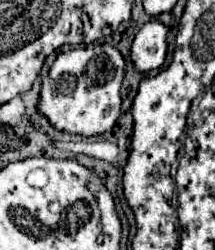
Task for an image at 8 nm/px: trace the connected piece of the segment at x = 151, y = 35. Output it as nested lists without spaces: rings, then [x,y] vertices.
[[[160,20],[146,22],[132,42],[132,62],[138,72],[158,70],[166,60],[168,26]]]

